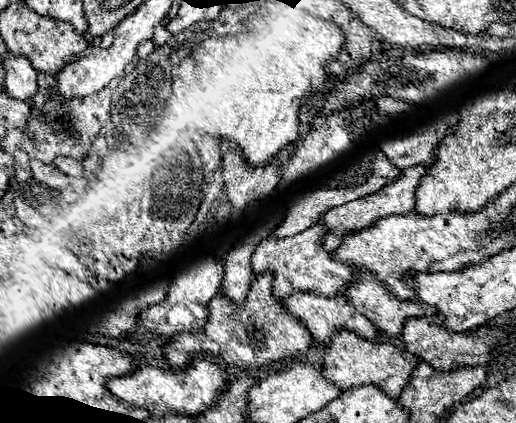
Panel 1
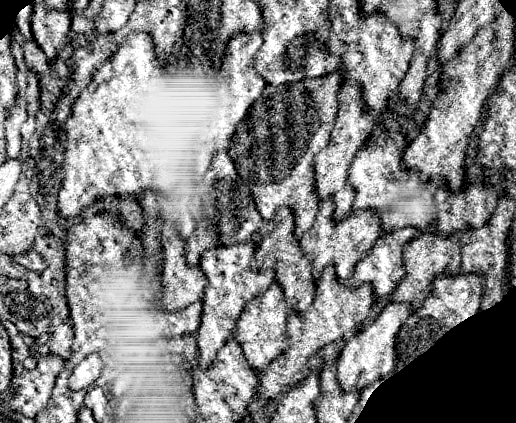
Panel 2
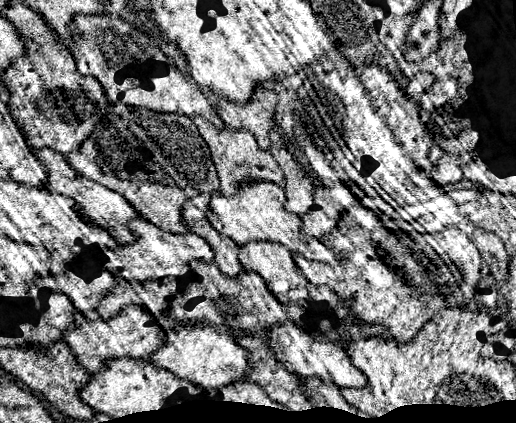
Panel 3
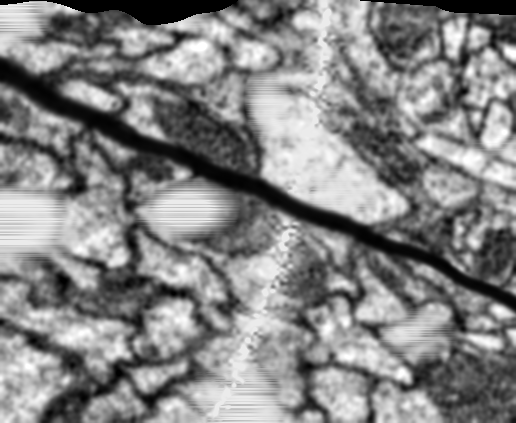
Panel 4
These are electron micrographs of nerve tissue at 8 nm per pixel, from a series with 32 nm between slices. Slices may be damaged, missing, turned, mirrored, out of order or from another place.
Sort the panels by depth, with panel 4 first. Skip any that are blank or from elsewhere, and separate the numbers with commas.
4, 2, 1, 3

